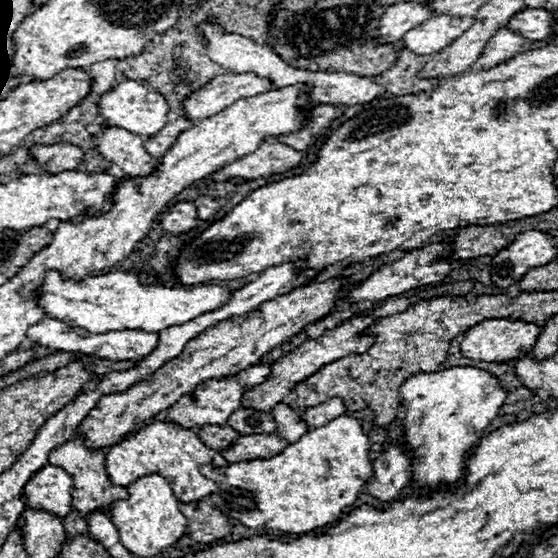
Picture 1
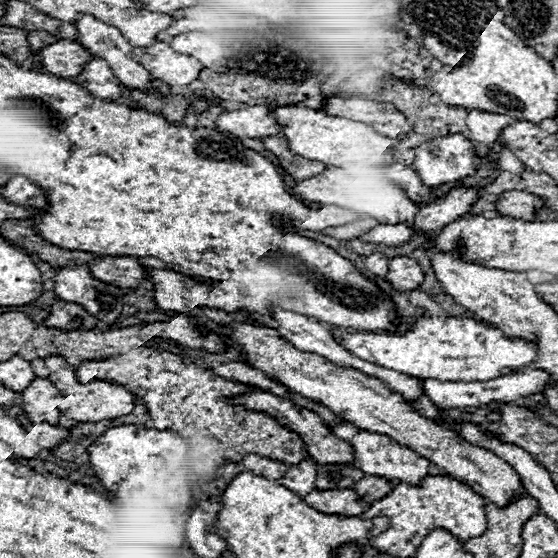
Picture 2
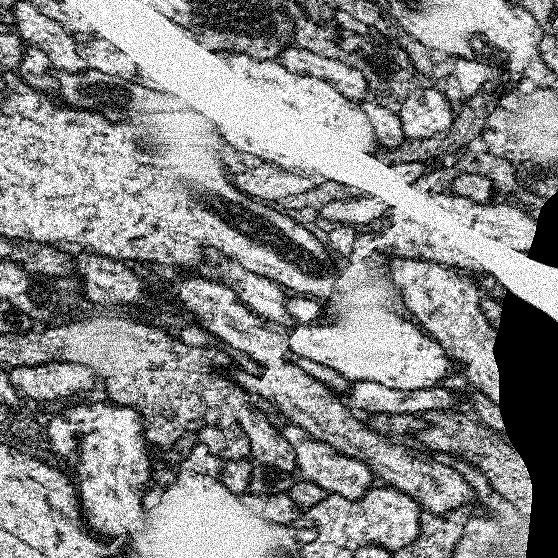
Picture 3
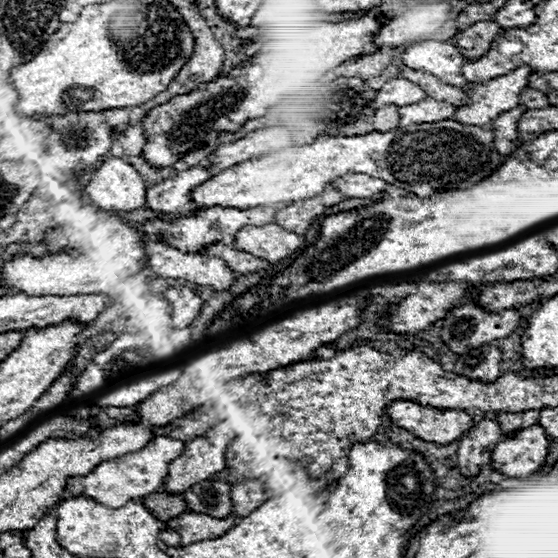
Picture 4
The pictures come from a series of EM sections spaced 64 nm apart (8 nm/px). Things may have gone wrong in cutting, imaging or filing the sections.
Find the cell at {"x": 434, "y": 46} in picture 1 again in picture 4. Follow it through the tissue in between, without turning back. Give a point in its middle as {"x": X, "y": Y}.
{"x": 431, "y": 111}

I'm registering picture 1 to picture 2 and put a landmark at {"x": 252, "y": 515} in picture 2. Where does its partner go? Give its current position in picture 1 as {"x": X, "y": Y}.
{"x": 339, "y": 462}

